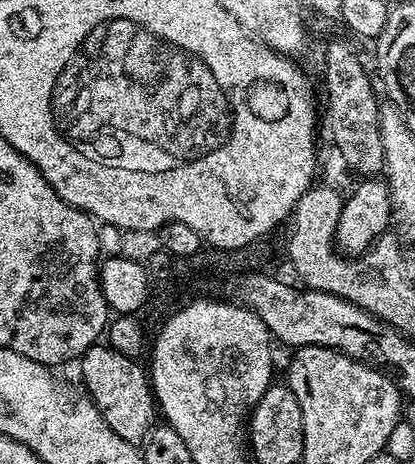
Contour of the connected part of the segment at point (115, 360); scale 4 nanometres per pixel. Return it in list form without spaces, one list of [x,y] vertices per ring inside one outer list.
[[[109,345],[89,347],[86,354],[80,360],[82,379],[86,382],[86,388],[84,388],[85,394],[94,400],[94,404],[98,406],[98,410],[102,412],[110,428],[124,441],[132,444],[137,444],[139,441],[145,439],[146,434],[149,433],[150,428],[156,422],[156,400],[152,390],[150,376],[147,368],[143,364],[141,367],[138,363],[140,362],[137,358],[130,358]]]

